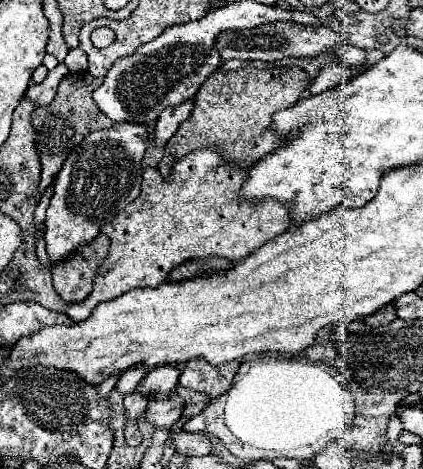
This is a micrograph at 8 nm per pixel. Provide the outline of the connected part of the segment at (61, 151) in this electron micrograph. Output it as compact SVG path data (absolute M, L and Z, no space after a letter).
M73 72L69 76L65 76L57 88L57 94L53 98L51 104L35 108L33 116L33 130L37 132L37 152L39 152L39 160L41 160L41 196L47 192L47 188L53 184L55 176L59 174L65 158L71 154L71 150L93 130L103 130L103 128L111 128L113 122L99 112L99 108L95 106L91 94L93 90L101 84L99 78L91 76L89 72Z

